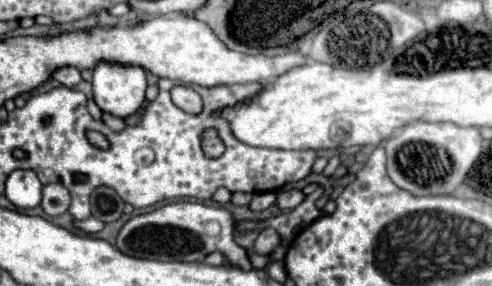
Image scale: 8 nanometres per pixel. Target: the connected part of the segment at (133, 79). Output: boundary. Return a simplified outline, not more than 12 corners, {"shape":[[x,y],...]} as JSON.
{"shape":[[101,62],[95,104],[117,118],[145,102],[145,70]]}

